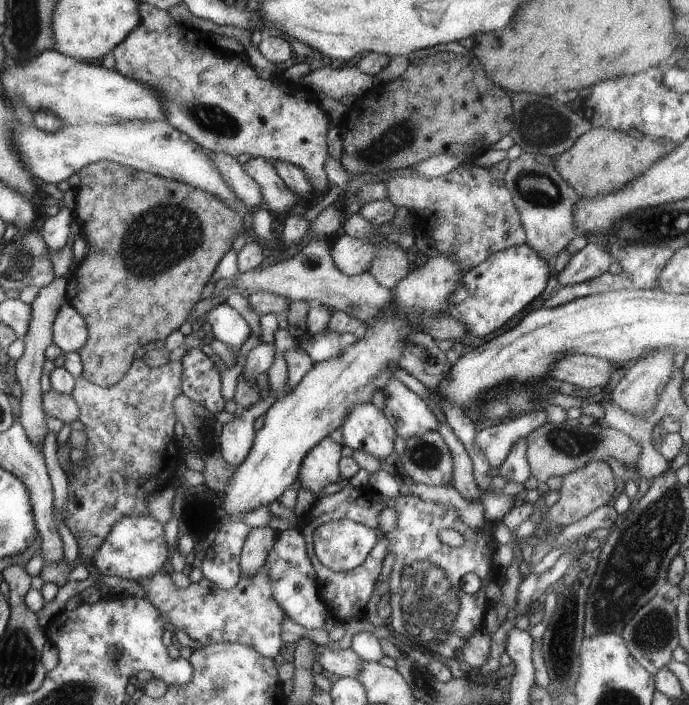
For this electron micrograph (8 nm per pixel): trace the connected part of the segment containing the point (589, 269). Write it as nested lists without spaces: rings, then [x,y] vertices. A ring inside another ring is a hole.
[[[590,238],[581,250],[568,258],[567,264],[557,273],[559,284],[572,285],[605,273],[613,256],[608,253],[603,241]]]

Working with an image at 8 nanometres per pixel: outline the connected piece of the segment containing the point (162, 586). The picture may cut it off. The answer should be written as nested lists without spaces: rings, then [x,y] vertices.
[[[263,564],[258,570],[259,572],[251,577],[240,576],[237,582],[227,590],[215,588],[212,582],[209,582],[205,577],[196,583],[189,583],[186,588],[175,587],[171,577],[169,577],[170,571],[164,568],[150,574],[148,578],[143,577],[135,580],[135,583],[145,591],[144,598],[148,599],[161,614],[166,615],[168,622],[173,624],[175,628],[183,630],[191,640],[199,642],[201,646],[211,643],[239,643],[250,646],[258,655],[275,659],[283,643],[280,637],[280,624],[286,615],[270,595],[270,582],[265,574],[268,566]]]

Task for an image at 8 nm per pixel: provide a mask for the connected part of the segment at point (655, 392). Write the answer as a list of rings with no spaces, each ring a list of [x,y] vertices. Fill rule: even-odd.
[[[655,349],[637,359],[617,379],[617,385],[611,391],[611,401],[639,418],[650,413],[672,374],[672,358],[672,353]]]

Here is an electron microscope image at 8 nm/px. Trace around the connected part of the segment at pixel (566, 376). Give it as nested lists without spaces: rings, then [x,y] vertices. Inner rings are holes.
[[[565,355],[559,359],[548,372],[548,376],[568,382],[577,388],[593,388],[608,384],[609,374],[615,370],[607,359],[591,355]]]

